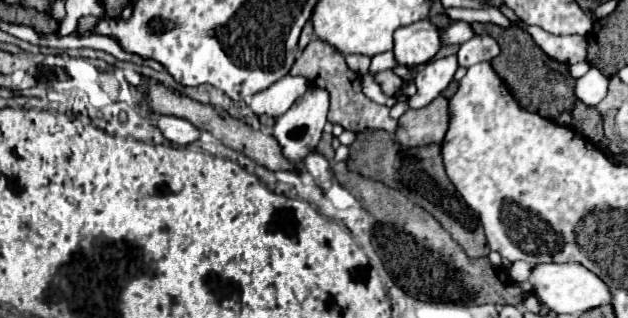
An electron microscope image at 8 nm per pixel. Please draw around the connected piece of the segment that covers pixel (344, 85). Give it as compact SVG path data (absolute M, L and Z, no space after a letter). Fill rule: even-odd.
M323 40L309 42L309 46L295 60L289 74L303 76L313 86L329 92L329 96L331 96L331 106L329 106L329 114L327 114L329 122L341 124L345 130L351 130L351 132L361 132L361 130L367 130L367 128L373 128L373 130L381 128L381 130L387 130L387 132L393 134L397 130L397 120L393 120L389 116L389 108L381 106L381 104L375 104L373 100L369 100L361 92L359 74L355 74L345 64L345 58L335 48L331 48L327 42L323 42ZM353 84L355 84L355 88L353 88ZM351 118L355 118L355 120L351 120Z

